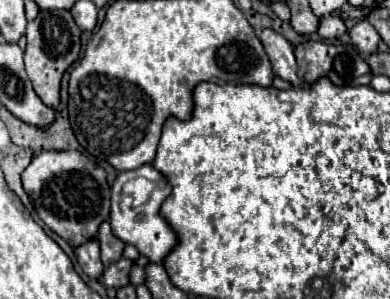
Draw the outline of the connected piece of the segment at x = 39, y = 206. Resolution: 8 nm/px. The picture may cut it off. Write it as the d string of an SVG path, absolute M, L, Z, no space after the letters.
M42 151L22 173L22 185L44 223L72 247L96 237L98 225L110 217L110 187L106 171L80 151Z

